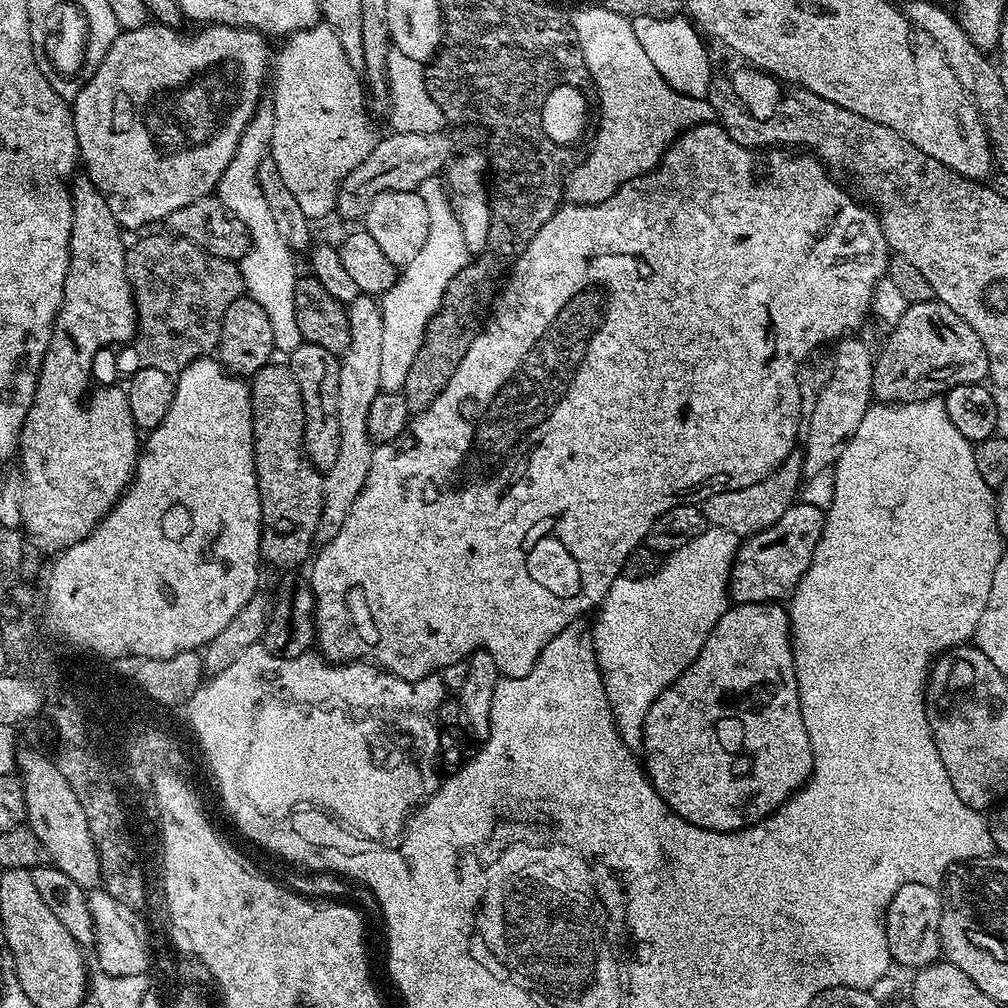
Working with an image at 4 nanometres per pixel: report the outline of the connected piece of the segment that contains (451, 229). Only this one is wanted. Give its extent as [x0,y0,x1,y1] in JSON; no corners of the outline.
[380,175,469,322]

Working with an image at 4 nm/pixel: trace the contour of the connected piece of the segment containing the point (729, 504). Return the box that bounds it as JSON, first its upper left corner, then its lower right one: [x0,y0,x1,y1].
[702,450,804,538]

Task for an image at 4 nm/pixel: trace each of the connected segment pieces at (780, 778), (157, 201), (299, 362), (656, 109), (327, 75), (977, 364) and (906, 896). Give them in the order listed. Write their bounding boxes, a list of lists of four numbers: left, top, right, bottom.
[[642,603,814,832],[70,22,270,229],[286,342,340,470],[566,6,714,204],[270,22,378,222],[872,298,988,404],[884,884,943,970]]

